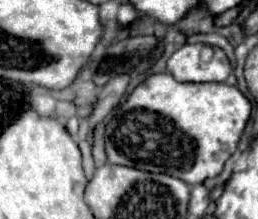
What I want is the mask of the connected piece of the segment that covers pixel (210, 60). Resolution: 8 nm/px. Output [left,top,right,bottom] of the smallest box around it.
[167,43,233,82]

